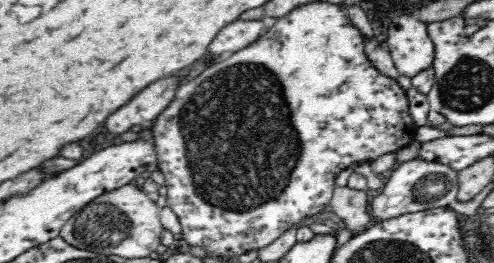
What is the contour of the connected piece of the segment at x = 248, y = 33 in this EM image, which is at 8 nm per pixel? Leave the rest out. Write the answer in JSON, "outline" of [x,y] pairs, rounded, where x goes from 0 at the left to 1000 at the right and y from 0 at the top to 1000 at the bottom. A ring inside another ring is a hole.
{"outline":[[[478,76],[478,84],[462,91],[437,137],[437,152],[425,167],[423,190],[429,205],[447,213],[476,202],[522,152],[538,122],[540,114],[526,76]]]}

